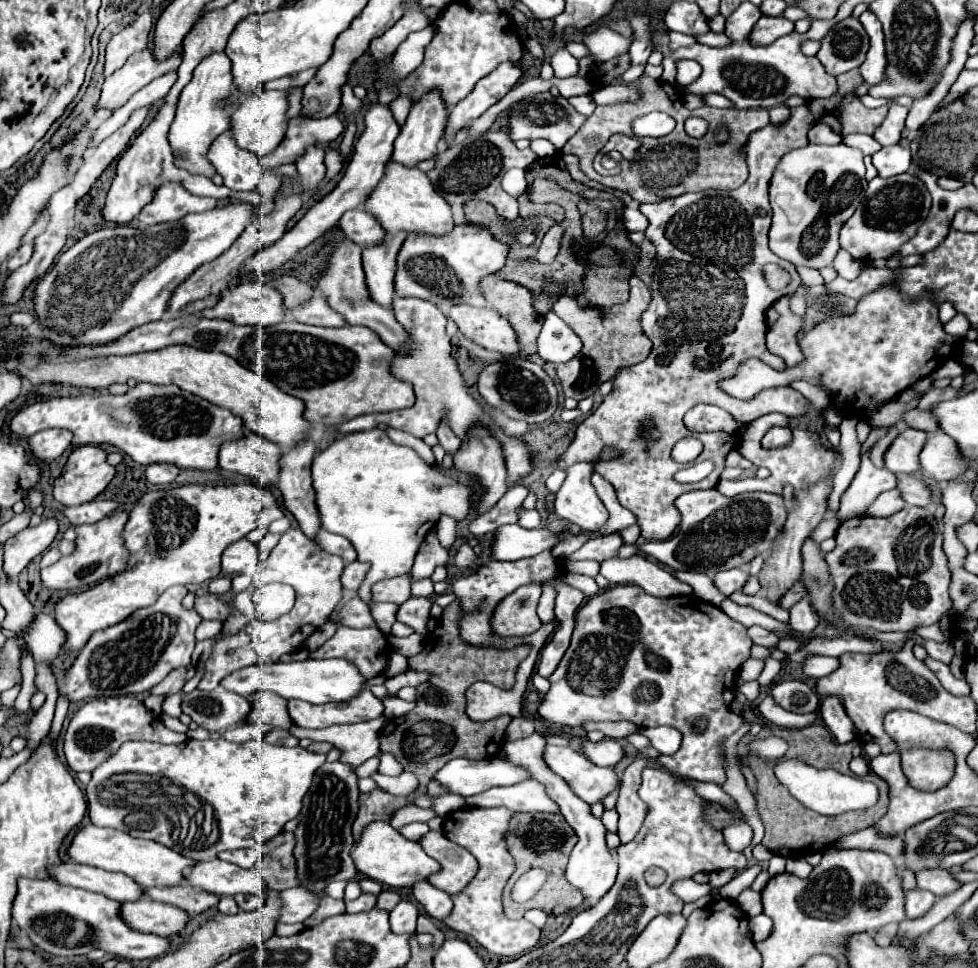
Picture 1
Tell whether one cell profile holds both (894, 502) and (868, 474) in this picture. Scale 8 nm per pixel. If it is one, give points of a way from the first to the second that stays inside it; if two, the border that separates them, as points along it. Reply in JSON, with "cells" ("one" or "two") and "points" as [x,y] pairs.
{"cells":"two","points":[[865,515],[865,512],[867,511],[868,507],[876,500],[876,498],[882,492],[896,488]]}

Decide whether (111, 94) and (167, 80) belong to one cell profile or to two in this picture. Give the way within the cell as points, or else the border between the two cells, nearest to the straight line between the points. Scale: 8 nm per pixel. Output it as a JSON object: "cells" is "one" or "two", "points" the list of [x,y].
{"cells":"two","points":[[111,114],[115,113],[121,106],[124,106],[131,99],[131,96],[134,96],[141,88],[148,86],[155,78],[177,69]]}

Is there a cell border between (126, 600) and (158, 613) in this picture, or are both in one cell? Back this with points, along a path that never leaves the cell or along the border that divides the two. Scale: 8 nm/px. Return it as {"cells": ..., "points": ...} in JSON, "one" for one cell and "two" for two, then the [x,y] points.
{"cells":"two","points":[[115,626],[122,622],[122,619],[131,616],[133,612],[152,606],[159,599],[159,596],[170,588]]}

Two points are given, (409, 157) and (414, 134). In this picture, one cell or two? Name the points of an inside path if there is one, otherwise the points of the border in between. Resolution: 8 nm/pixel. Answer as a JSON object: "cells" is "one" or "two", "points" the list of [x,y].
{"cells":"one","points":[[416,146]]}

